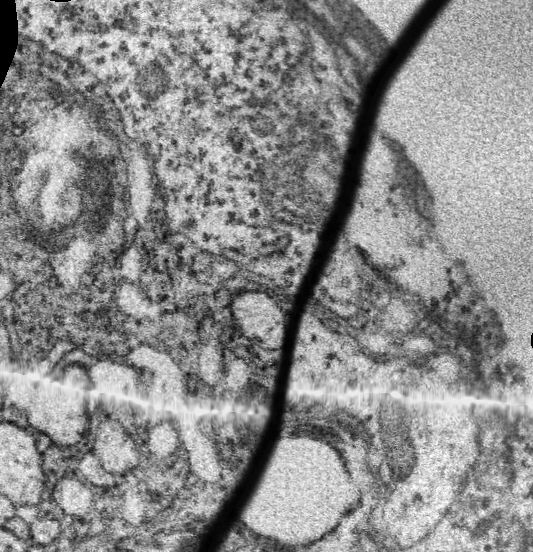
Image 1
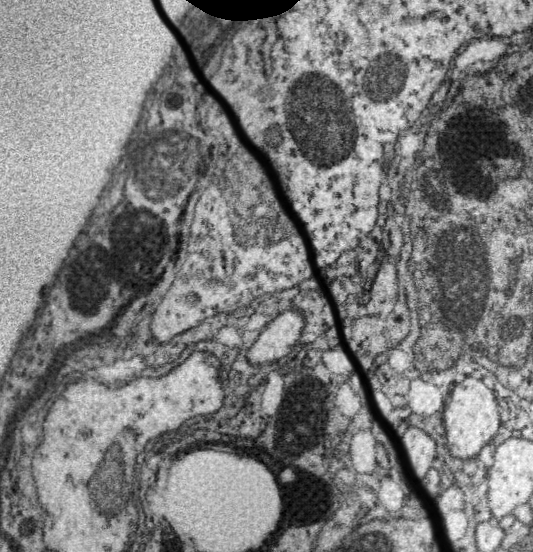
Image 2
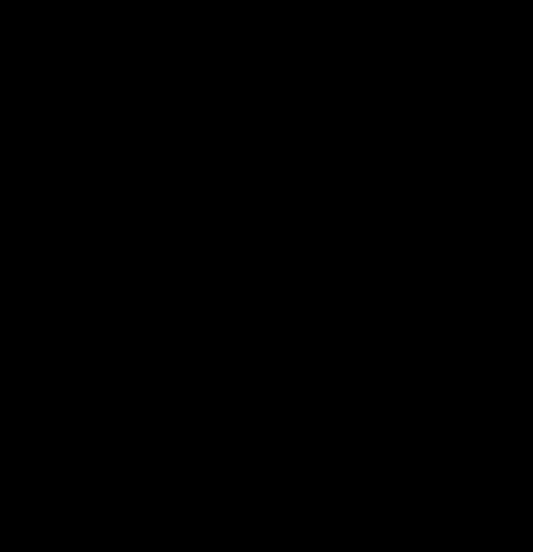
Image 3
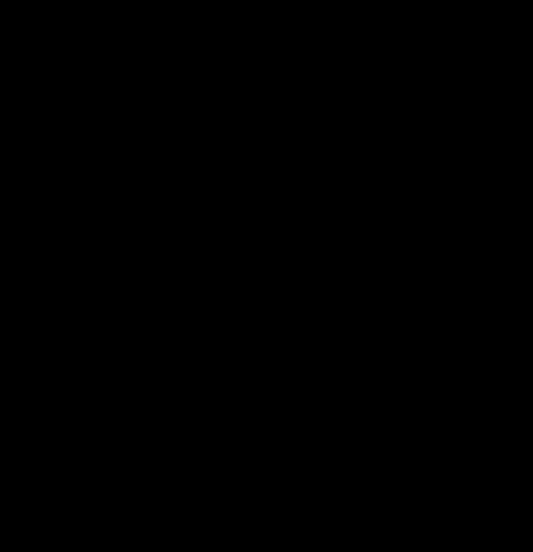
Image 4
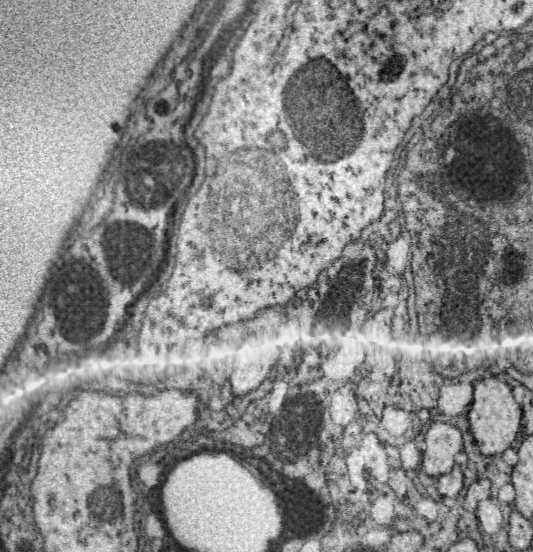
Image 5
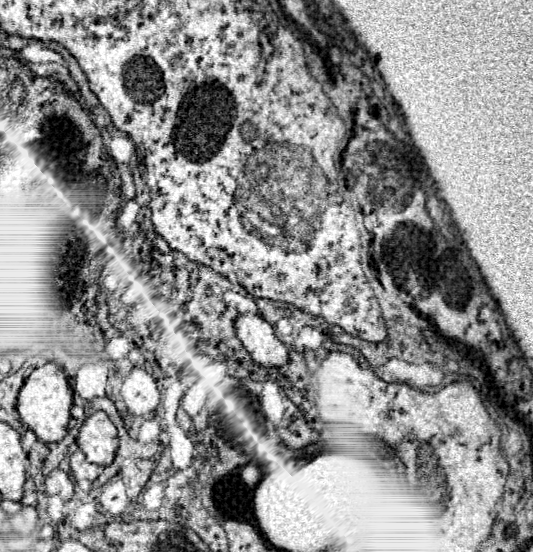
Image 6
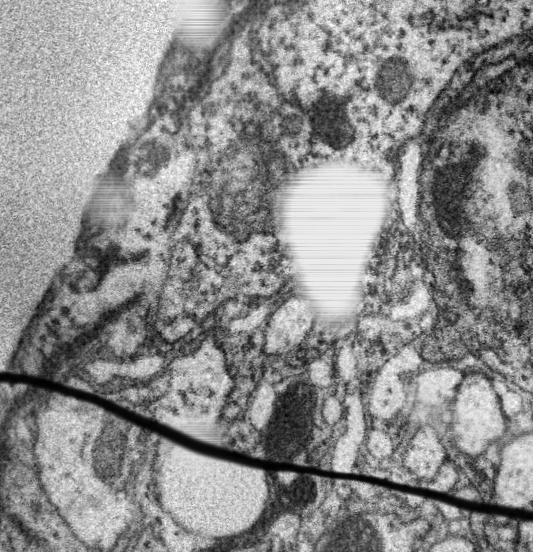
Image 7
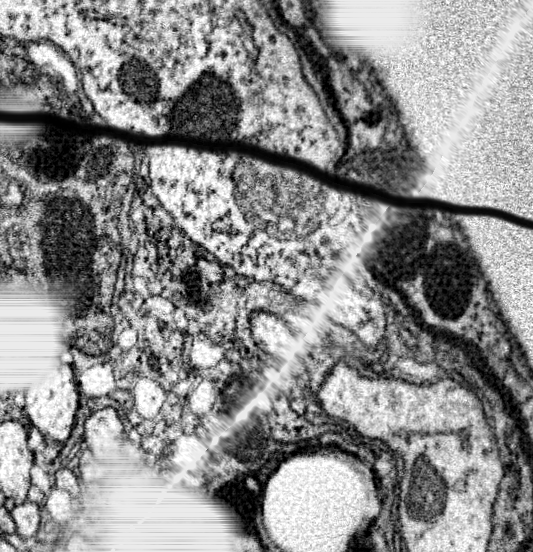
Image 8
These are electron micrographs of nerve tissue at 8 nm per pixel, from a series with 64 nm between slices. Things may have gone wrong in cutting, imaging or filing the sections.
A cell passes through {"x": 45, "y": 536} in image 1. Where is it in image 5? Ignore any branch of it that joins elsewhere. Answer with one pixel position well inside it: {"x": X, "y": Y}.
{"x": 522, "y": 531}

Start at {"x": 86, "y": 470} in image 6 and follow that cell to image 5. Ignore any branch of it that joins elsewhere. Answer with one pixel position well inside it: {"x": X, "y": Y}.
{"x": 452, "y": 485}

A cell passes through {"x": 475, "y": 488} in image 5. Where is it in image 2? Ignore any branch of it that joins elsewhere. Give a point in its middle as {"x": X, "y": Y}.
{"x": 453, "y": 498}

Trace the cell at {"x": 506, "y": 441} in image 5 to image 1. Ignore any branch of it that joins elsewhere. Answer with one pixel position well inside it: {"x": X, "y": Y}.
{"x": 57, "y": 409}

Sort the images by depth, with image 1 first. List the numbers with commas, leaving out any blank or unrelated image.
1, 7, 6, 2, 8, 5

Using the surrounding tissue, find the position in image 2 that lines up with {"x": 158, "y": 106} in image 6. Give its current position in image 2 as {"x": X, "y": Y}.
{"x": 369, "y": 105}

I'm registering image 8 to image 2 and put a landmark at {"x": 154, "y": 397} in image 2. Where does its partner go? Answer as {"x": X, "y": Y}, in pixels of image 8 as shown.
{"x": 380, "y": 394}

